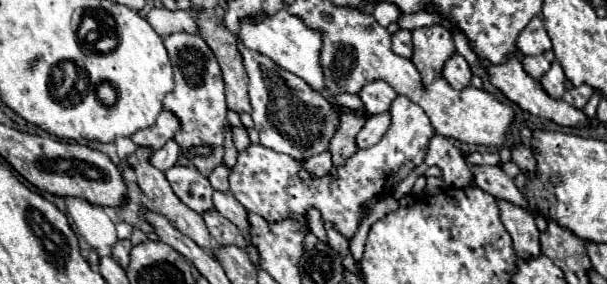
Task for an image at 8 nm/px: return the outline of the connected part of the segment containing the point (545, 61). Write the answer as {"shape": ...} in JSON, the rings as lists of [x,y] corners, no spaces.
{"shape":[[[545,51],[545,53],[535,55],[535,57],[523,57],[523,65],[525,65],[527,73],[531,73],[535,79],[539,79],[549,69],[553,59],[555,59],[553,51]]]}

